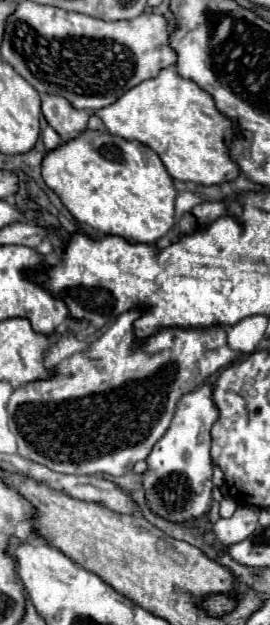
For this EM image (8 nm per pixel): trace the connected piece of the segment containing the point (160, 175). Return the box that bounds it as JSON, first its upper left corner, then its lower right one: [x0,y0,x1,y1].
[42,129,174,245]

